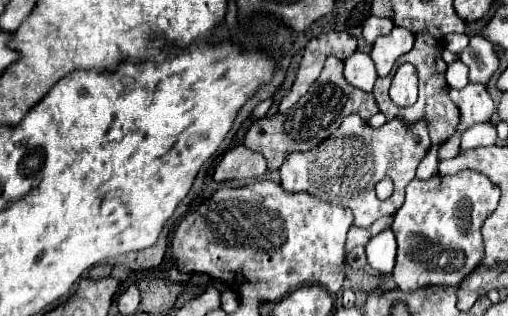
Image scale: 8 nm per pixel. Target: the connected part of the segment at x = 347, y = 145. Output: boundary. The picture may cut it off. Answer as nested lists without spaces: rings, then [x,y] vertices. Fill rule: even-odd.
[[[348,116],[348,118],[344,118],[344,124],[336,130],[336,134],[330,136],[328,140],[324,140],[320,146],[316,146],[308,152],[286,154],[286,160],[278,170],[280,172],[280,186],[288,192],[302,192],[304,190],[324,202],[330,202],[336,206],[346,206],[352,210],[356,226],[370,226],[374,220],[378,220],[386,214],[394,214],[402,206],[404,188],[414,178],[416,166],[426,156],[428,150],[430,150],[430,138],[428,138],[428,130],[426,130],[424,122],[418,122],[418,124],[412,124],[406,128],[396,118],[392,122],[386,122],[382,128],[372,128],[360,116]],[[382,178],[390,178],[394,182],[394,194],[388,200],[378,200],[376,192],[374,192],[374,186]]]

